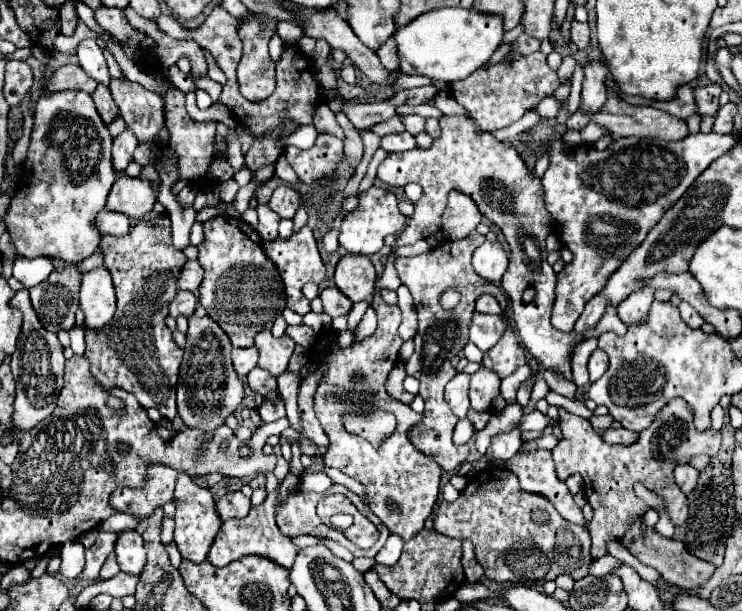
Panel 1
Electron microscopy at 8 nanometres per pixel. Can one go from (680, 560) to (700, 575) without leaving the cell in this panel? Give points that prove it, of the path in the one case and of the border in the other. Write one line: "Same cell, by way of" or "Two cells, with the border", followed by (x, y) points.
Same cell, by way of (688, 569)

